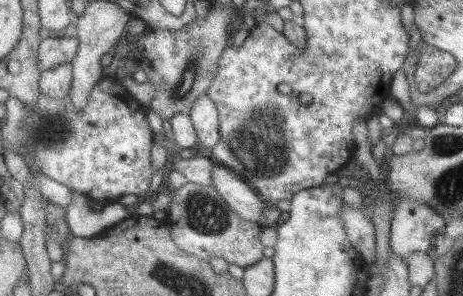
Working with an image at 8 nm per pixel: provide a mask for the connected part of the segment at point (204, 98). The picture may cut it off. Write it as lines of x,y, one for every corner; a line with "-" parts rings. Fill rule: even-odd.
203,94
188,113
200,140
199,144
212,148
219,139
219,114
216,104
207,94

